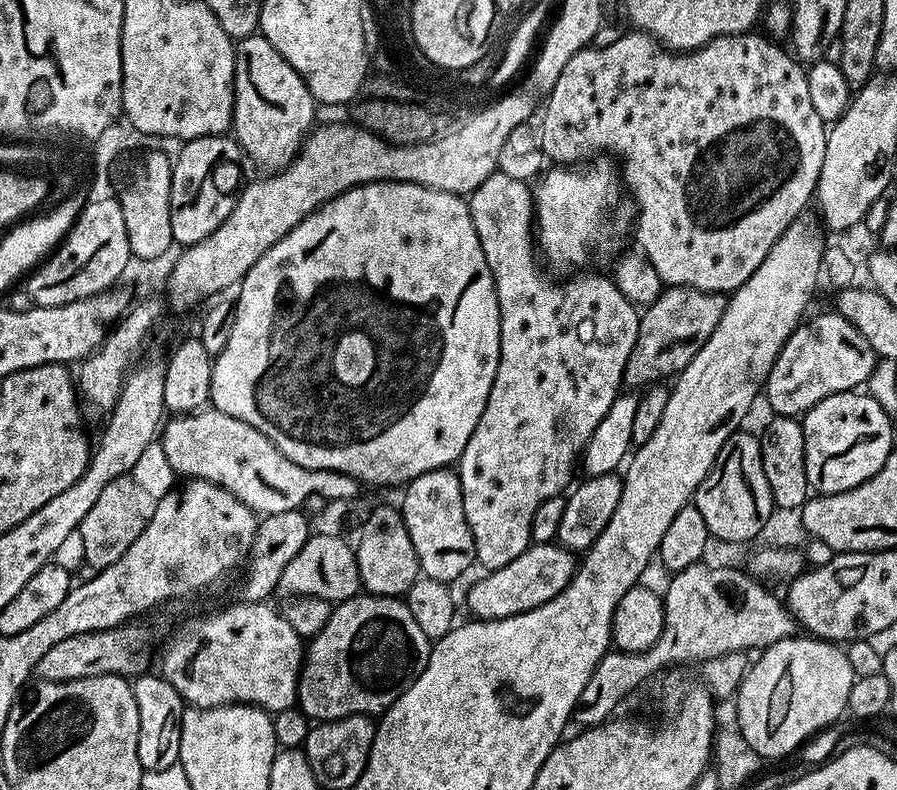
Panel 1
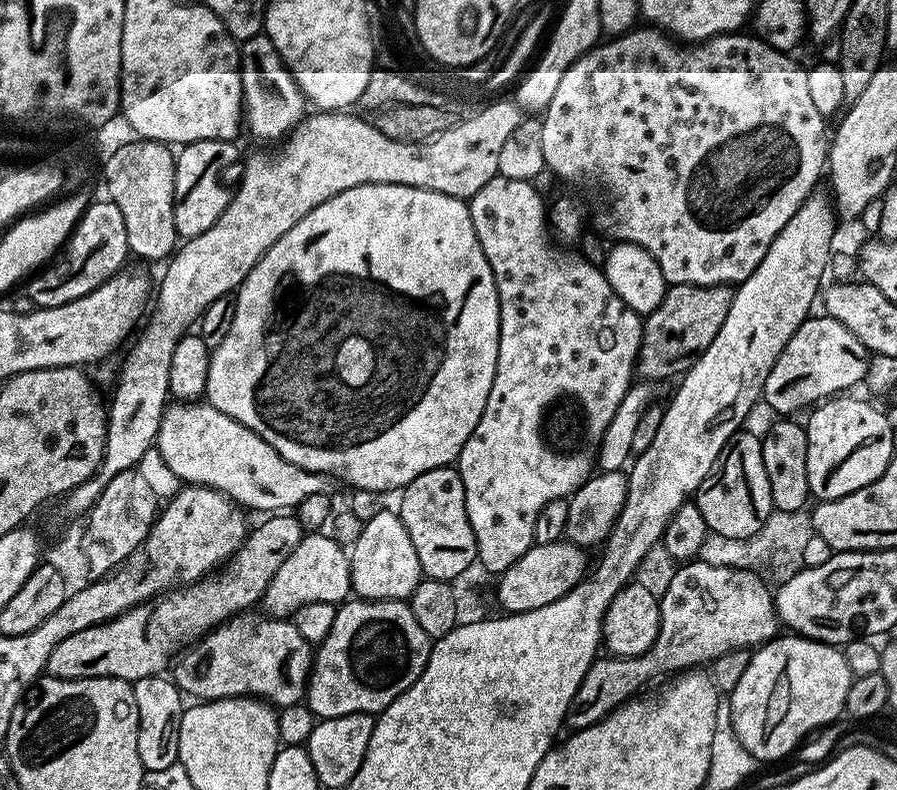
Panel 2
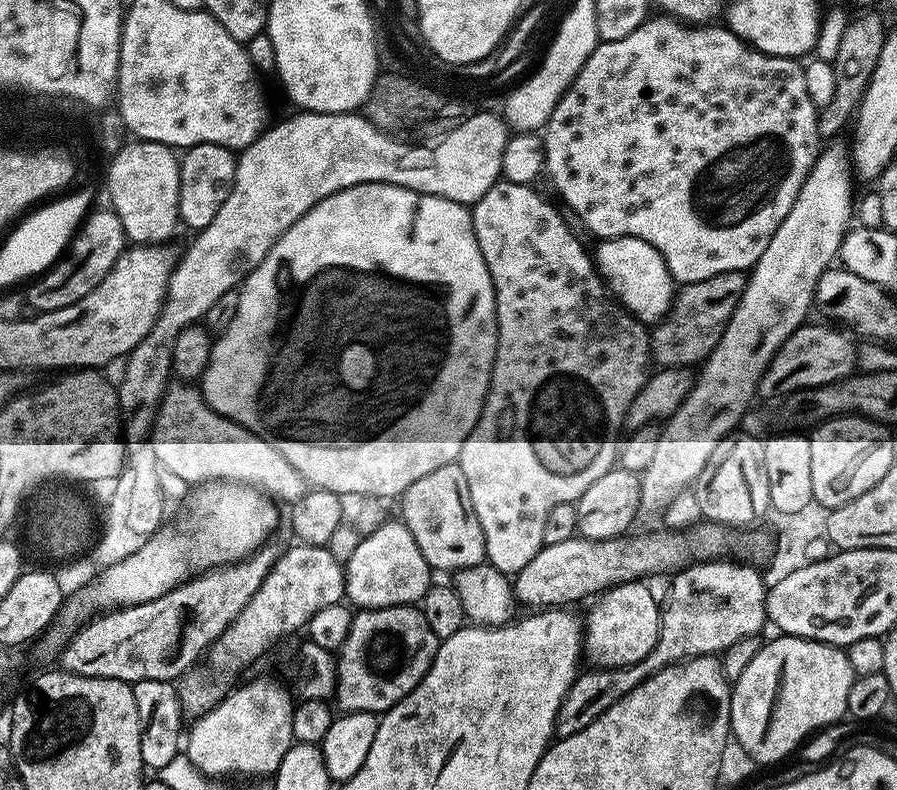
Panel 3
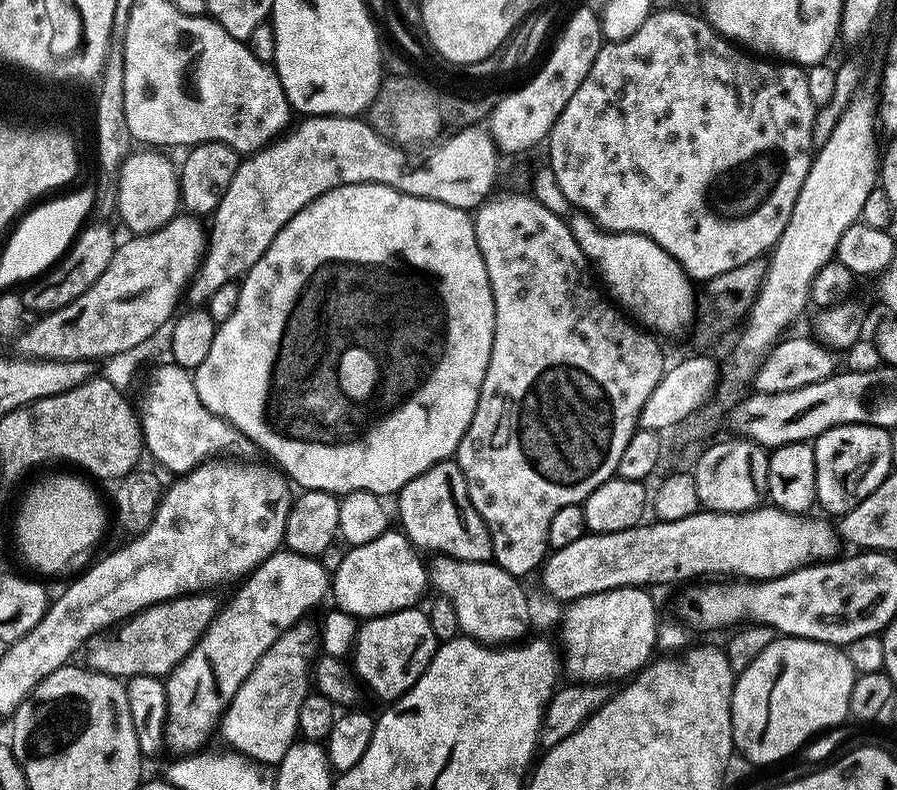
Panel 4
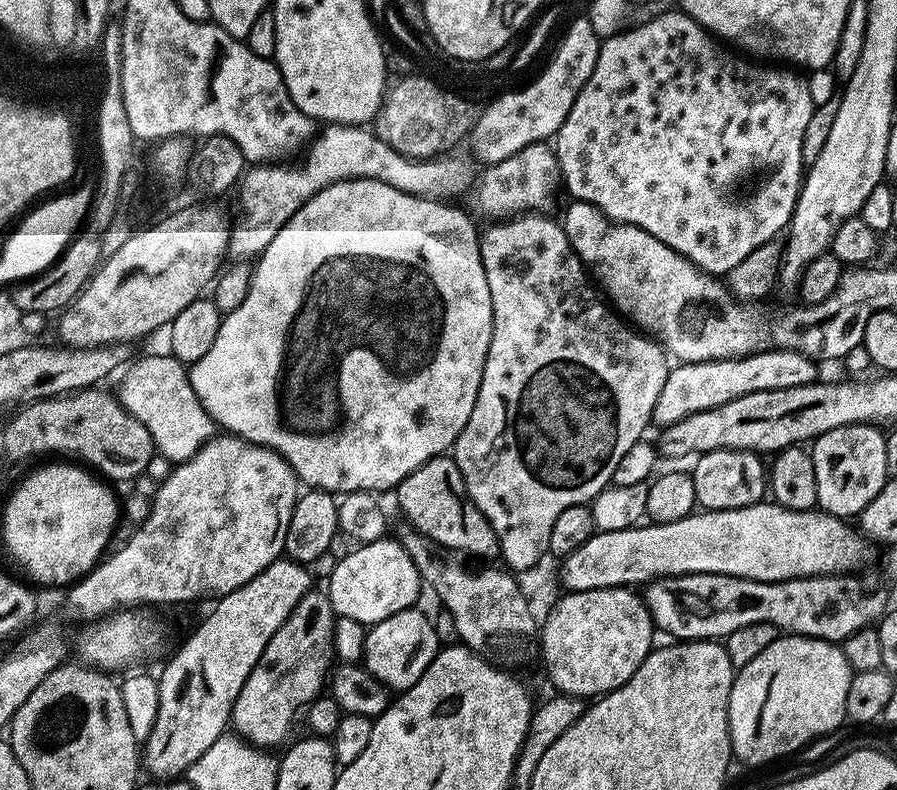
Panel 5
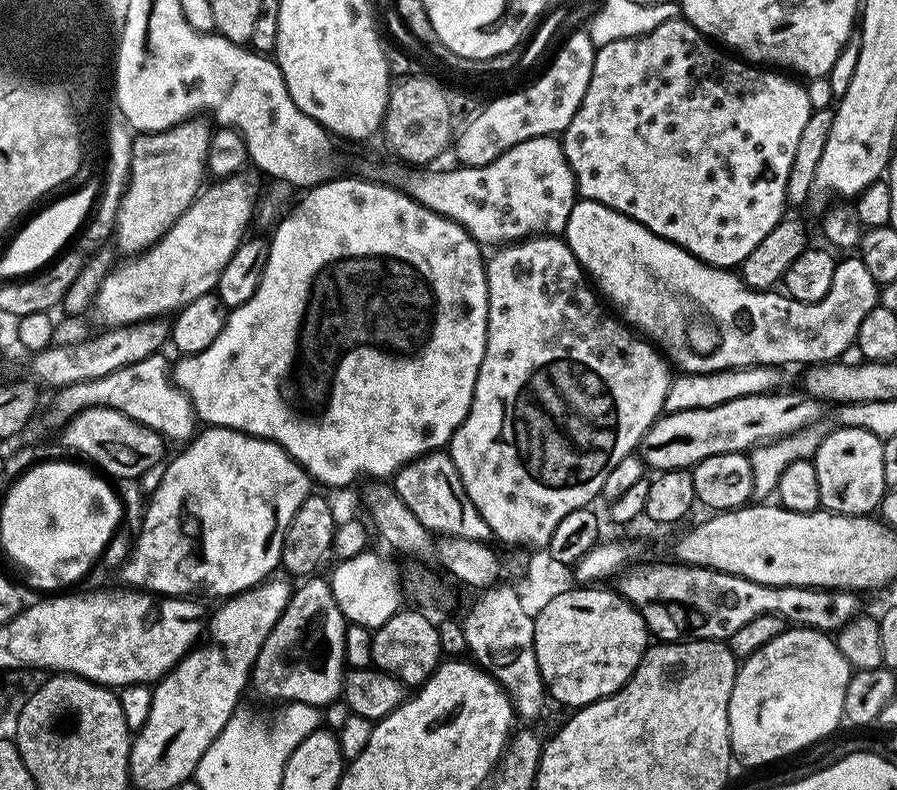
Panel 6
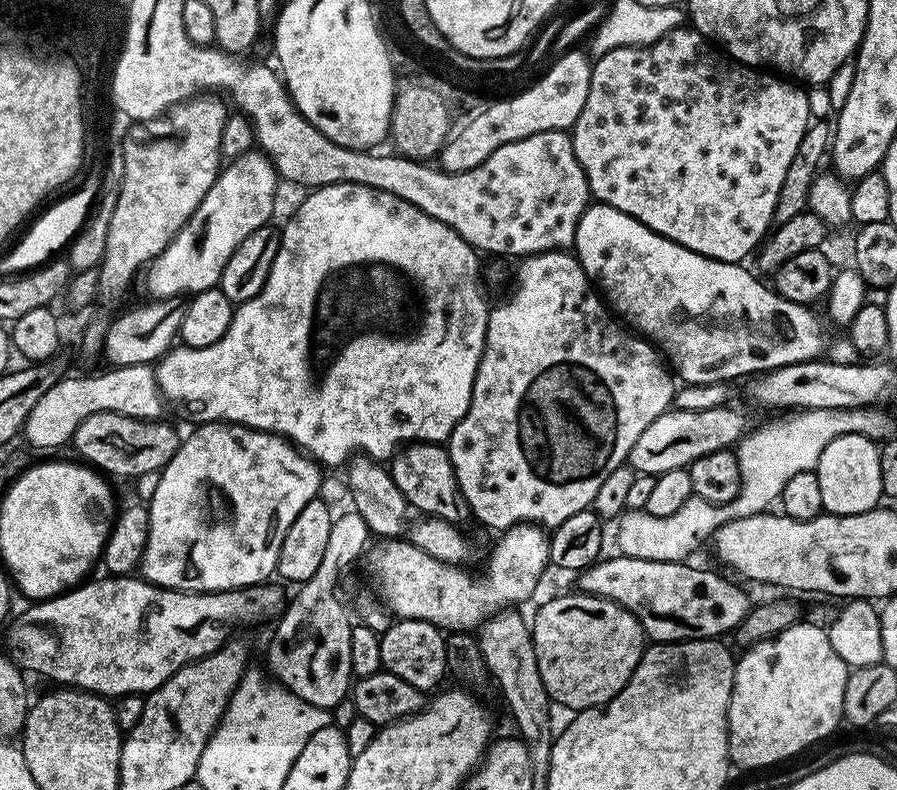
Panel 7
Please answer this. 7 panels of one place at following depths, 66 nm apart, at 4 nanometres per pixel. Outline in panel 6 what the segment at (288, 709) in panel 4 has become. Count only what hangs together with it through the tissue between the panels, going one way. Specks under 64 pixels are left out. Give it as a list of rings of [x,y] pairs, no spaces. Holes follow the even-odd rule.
[[[320,574],[305,579],[301,588],[293,591],[288,599],[286,610],[278,618],[274,630],[262,642],[262,650],[253,664],[250,678],[255,688],[261,688],[268,696],[278,696],[282,702],[295,702],[297,704],[315,704],[327,706],[333,701],[339,701],[344,691],[344,678],[346,675],[345,652],[347,650],[346,619],[335,601],[332,588],[327,579]]]

